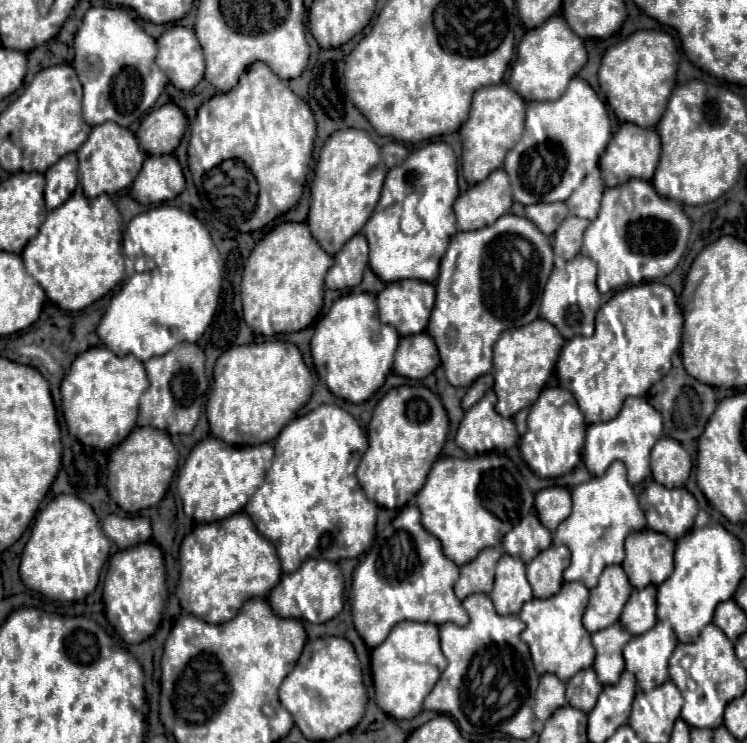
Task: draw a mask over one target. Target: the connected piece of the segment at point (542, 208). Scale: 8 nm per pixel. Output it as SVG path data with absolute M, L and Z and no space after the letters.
M562 201L536 203L536 205L526 207L526 219L530 219L544 235L552 235L566 215L568 215L568 207Z

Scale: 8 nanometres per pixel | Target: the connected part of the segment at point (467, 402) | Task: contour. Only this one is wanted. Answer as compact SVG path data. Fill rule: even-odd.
M490 373L478 377L478 379L468 387L468 391L466 391L464 399L462 399L462 409L464 409L464 411L470 409L488 389L492 389L492 385L494 385L494 381L492 381L492 375L490 375Z

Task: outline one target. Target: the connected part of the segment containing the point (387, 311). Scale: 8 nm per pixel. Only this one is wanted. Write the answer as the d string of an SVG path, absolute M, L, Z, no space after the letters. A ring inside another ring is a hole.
M394 281L378 293L380 321L392 325L400 335L422 333L434 309L436 289L426 281Z

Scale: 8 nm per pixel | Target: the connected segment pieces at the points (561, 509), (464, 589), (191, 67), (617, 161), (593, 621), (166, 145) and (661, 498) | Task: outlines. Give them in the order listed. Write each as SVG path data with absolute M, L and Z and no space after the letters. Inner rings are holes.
M548 487L536 493L536 513L542 525L548 527L550 531L554 531L556 525L560 525L564 517L568 517L570 507L572 497L566 487Z
M484 549L468 565L460 567L460 577L454 585L458 599L466 599L472 593L490 593L494 585L494 571L500 559L498 549Z
M182 25L166 29L158 39L156 65L160 65L174 87L192 91L204 77L204 55L194 29Z
M624 123L612 137L612 141L608 143L608 149L604 151L604 155L600 157L600 169L602 169L602 177L606 181L606 187L616 187L620 183L624 183L626 179L638 177L644 181L650 181L656 165L660 159L660 137L654 129L644 129L632 123Z
M608 565L598 585L590 591L590 601L584 611L584 627L594 633L596 629L604 629L620 619L624 603L630 597L630 583L620 565Z
M166 103L146 115L136 131L140 147L150 155L172 153L186 131L186 115L174 103Z
M656 481L640 493L640 507L646 515L646 527L674 541L694 527L694 517L698 513L696 499L684 487L664 489L664 485Z

